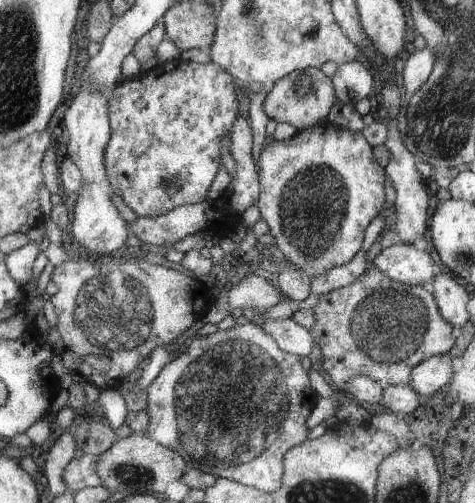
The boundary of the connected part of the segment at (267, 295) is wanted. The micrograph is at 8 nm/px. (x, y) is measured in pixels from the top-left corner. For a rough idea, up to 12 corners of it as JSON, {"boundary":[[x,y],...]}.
{"boundary":[[248,274],[229,293],[229,309],[268,311],[281,301],[265,277]]}

